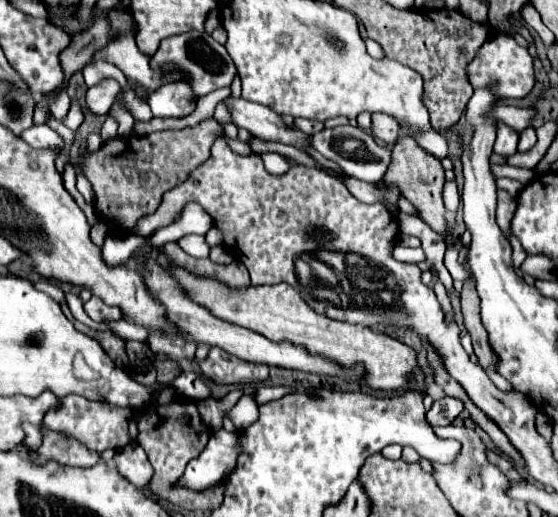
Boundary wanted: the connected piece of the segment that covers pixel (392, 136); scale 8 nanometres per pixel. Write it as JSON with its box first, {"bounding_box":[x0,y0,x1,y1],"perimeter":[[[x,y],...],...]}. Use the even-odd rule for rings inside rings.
{"bounding_box":[371,113,399,145],"perimeter":[[[373,113],[371,121],[373,121],[371,135],[375,139],[385,141],[387,145],[393,145],[397,141],[397,137],[399,137],[399,123],[393,117],[389,117],[385,113]]]}

